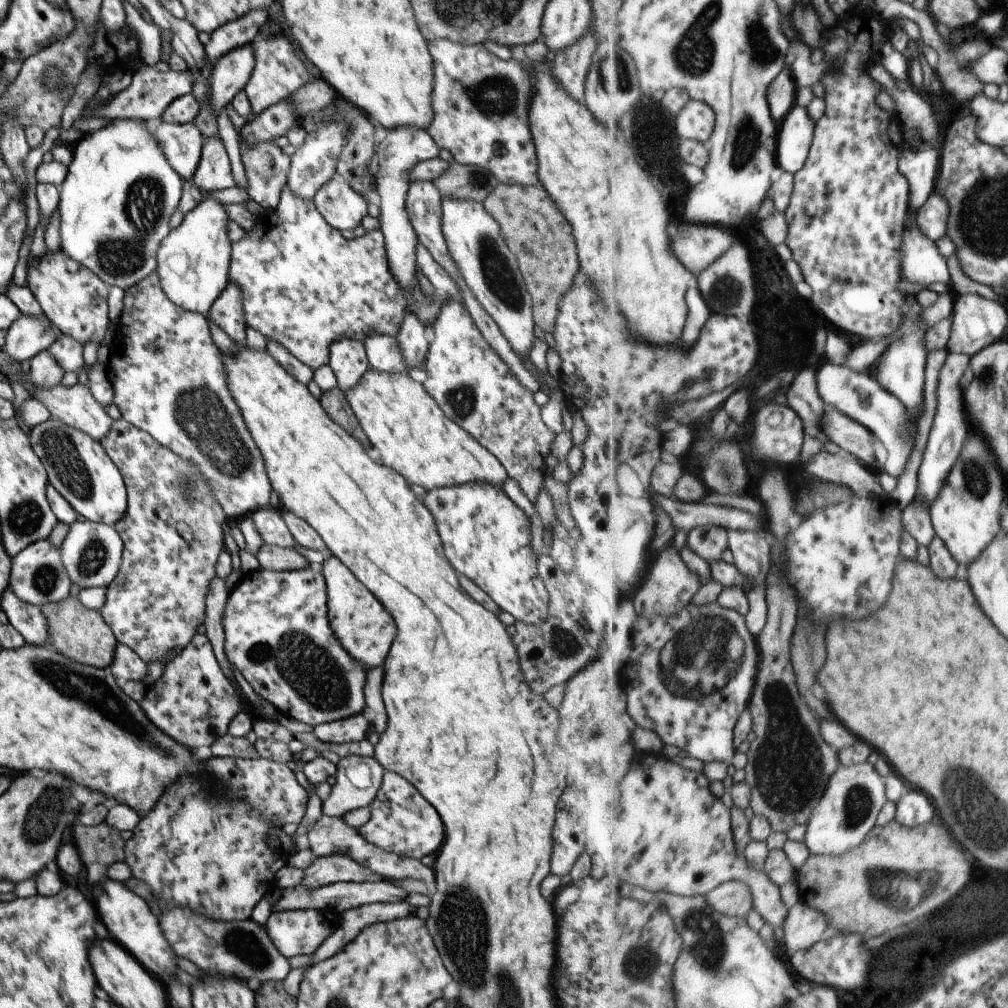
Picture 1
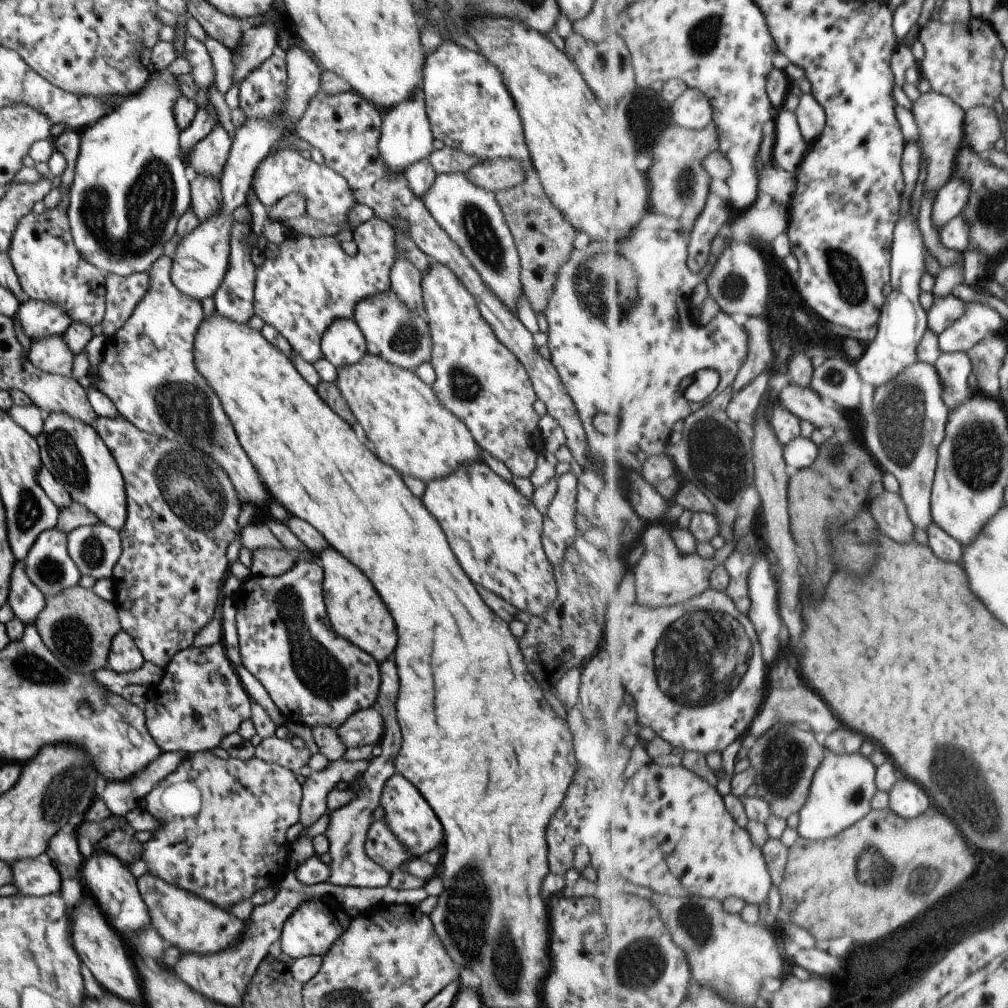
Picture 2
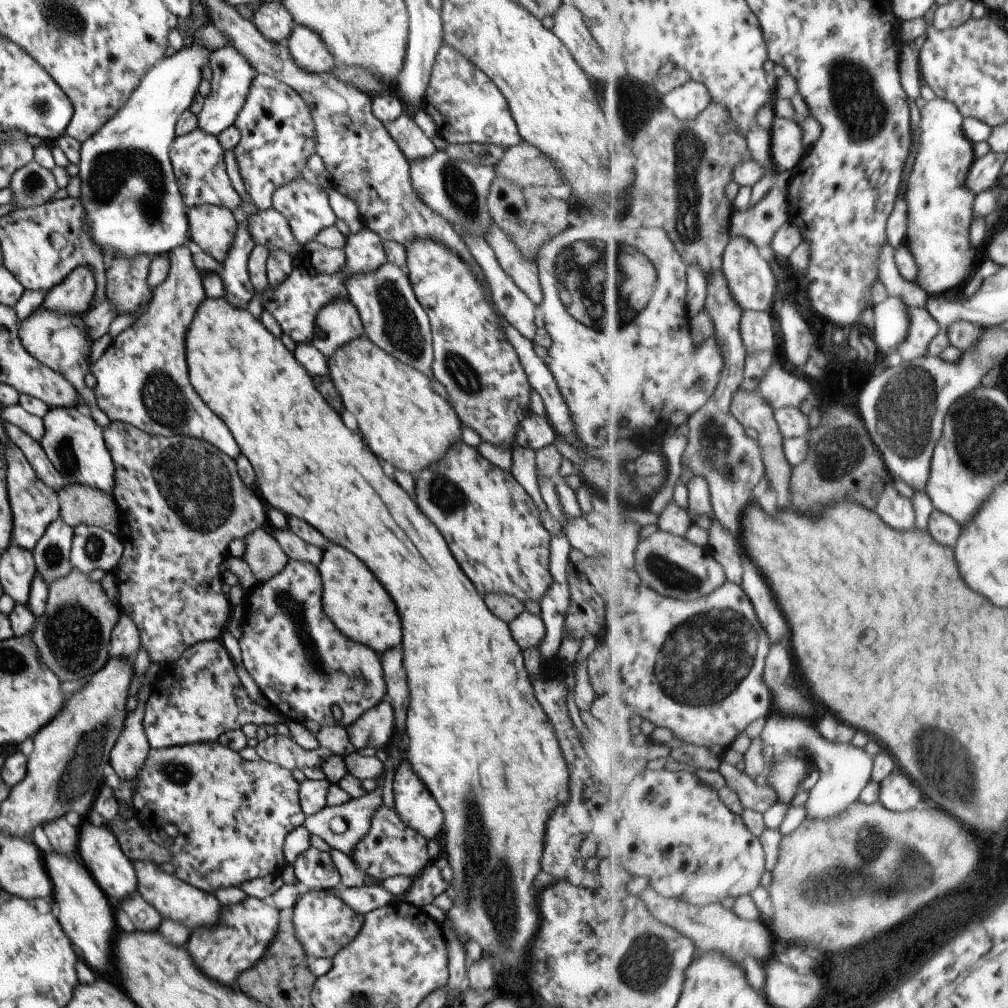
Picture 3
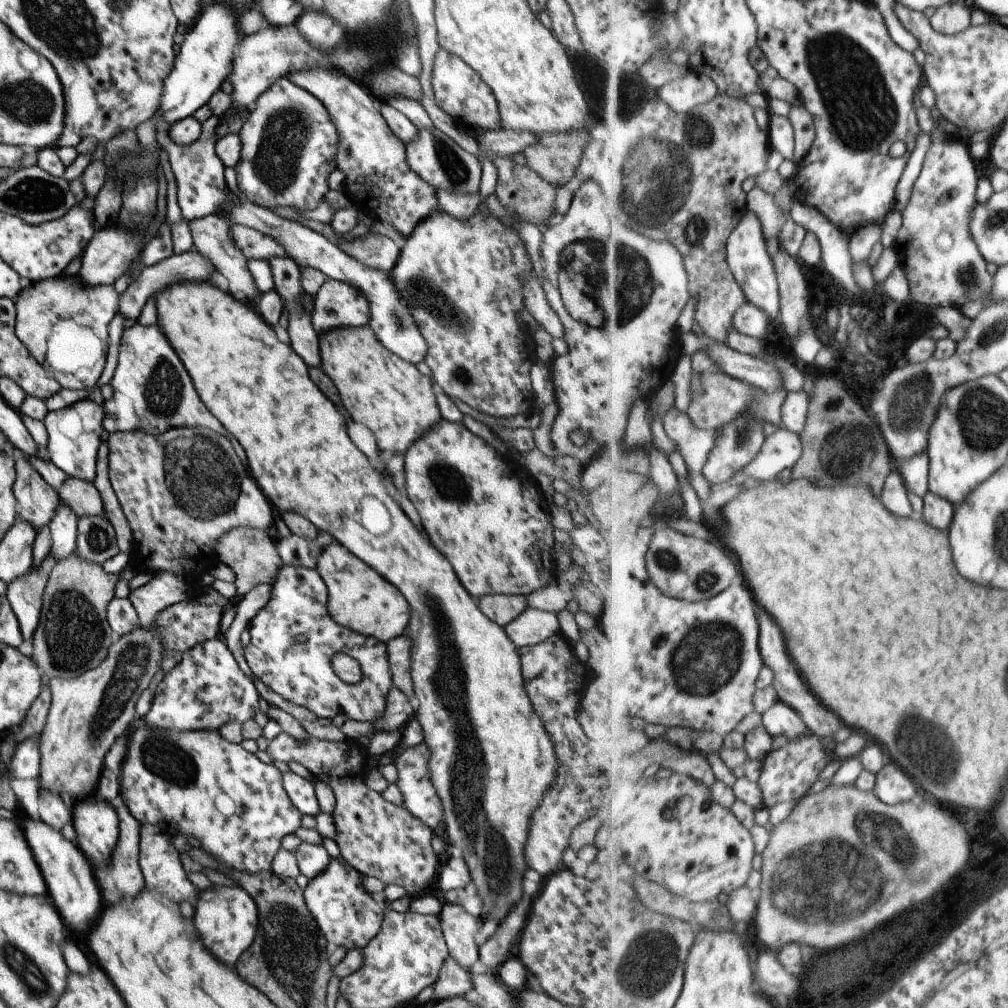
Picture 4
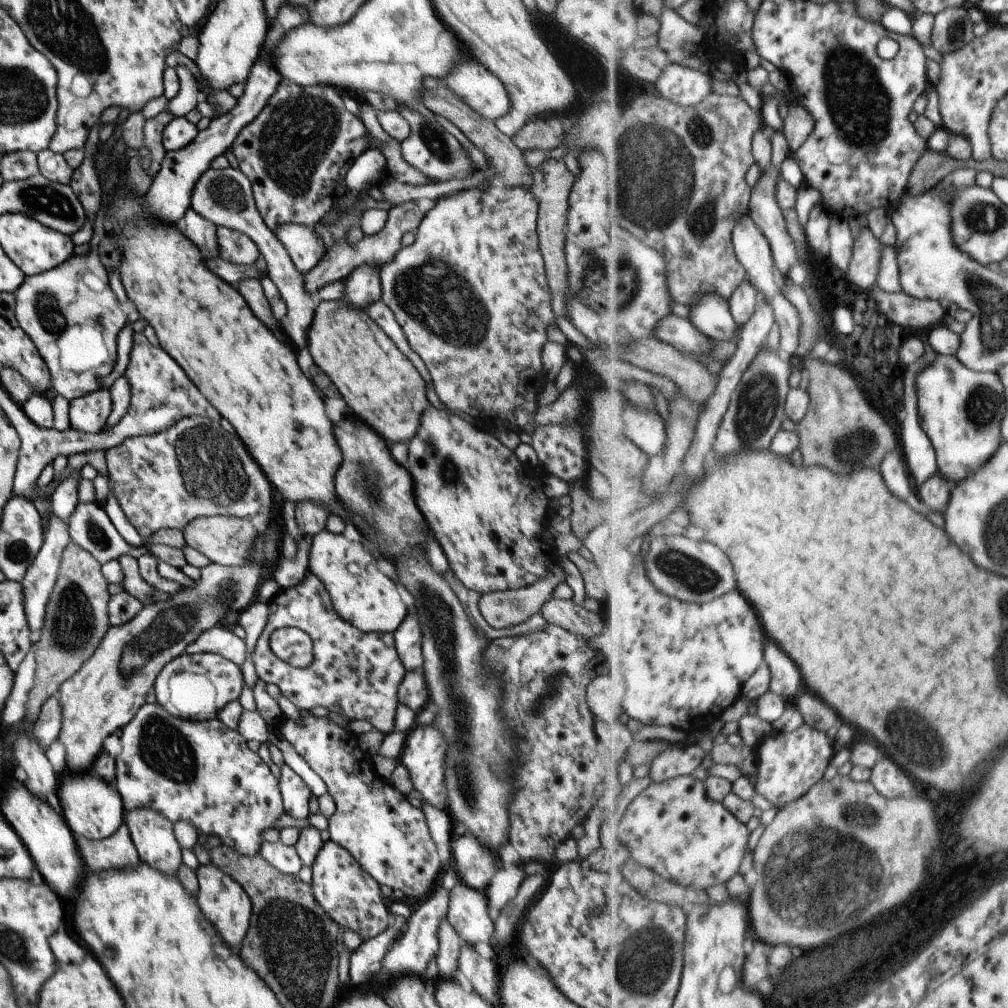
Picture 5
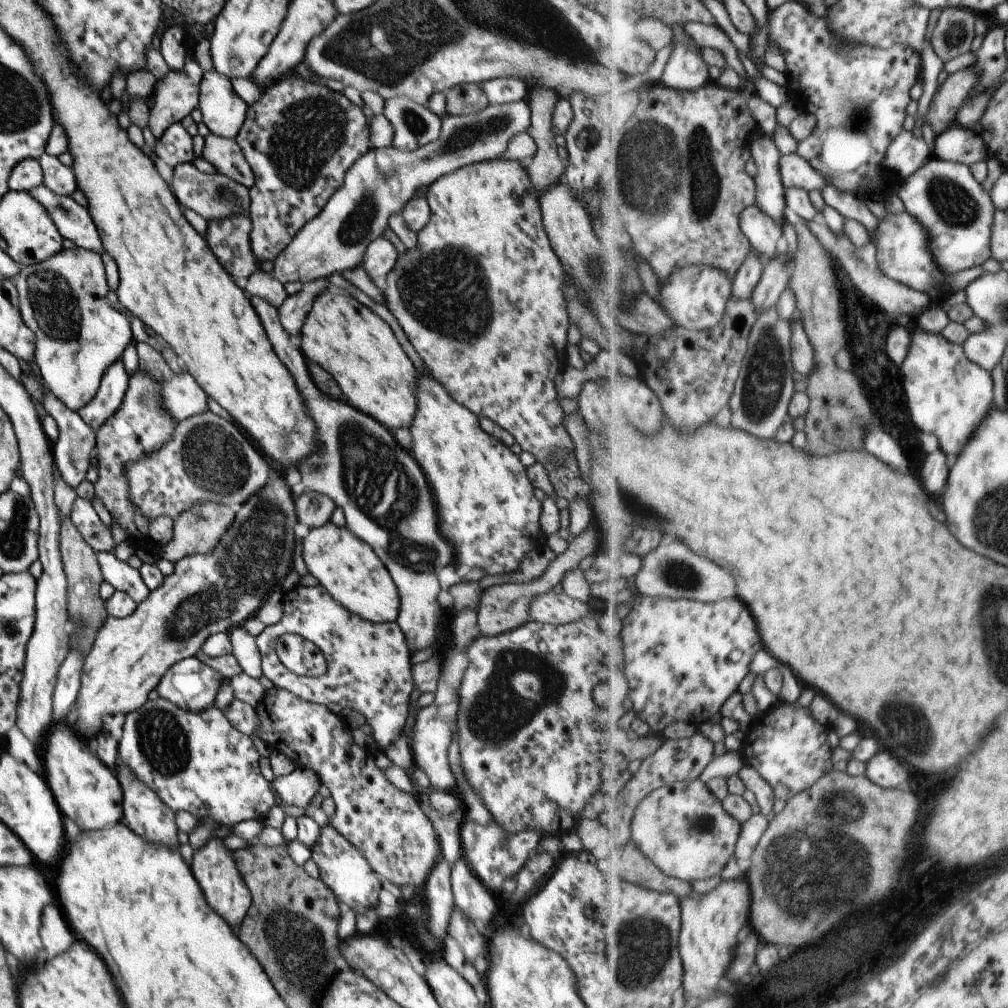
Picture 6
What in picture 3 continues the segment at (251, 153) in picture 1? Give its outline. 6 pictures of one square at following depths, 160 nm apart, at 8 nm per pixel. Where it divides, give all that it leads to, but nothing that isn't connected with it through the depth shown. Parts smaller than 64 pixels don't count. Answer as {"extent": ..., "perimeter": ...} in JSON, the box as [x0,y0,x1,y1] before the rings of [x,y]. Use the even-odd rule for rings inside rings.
{"extent":[271,177,336,246],"perimeter":[[[302,177],[295,179],[285,186],[276,188],[272,192],[271,207],[280,212],[289,222],[295,240],[304,246],[319,230],[331,226],[336,216],[330,209],[326,194],[317,184],[309,184]]]}

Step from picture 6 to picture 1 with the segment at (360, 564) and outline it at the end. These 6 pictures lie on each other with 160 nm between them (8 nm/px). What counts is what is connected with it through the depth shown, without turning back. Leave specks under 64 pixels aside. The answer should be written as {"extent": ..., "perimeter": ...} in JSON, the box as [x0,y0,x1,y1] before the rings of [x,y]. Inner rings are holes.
{"extent":[321,554,395,670],"perimeter":[[[327,554],[321,566],[325,592],[326,613],[329,626],[339,644],[366,670],[384,663],[387,650],[395,638],[395,624],[383,606],[371,596],[371,592],[331,554]]]}

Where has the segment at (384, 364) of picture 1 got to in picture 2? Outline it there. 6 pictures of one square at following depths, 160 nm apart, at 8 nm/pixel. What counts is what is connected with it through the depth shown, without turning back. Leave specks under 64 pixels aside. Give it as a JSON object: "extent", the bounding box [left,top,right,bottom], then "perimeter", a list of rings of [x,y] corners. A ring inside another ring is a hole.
{"extent":[352,286,432,371],"perimeter":[[[391,286],[383,292],[359,300],[354,306],[352,319],[363,335],[367,353],[410,371],[414,371],[419,364],[430,359],[432,340],[425,312],[418,313],[403,304]]]}

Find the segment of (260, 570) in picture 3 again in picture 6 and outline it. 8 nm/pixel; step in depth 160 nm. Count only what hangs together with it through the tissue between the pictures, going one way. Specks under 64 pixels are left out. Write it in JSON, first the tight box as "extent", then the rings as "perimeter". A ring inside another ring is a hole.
{"extent":[159,501,235,564],"perimeter":[[[215,501],[195,503],[188,509],[182,510],[172,519],[172,537],[168,543],[161,546],[161,550],[159,550],[161,558],[174,564],[181,557],[190,554],[207,554],[211,552],[220,536],[231,524],[234,513],[235,509]]]}

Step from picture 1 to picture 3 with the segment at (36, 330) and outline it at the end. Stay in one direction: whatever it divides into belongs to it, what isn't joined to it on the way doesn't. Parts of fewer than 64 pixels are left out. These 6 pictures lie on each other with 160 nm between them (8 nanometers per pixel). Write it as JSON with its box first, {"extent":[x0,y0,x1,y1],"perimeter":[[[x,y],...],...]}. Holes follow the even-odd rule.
{"extent":[39,266,95,314],"perimeter":[[[76,266],[50,288],[39,307],[63,314],[85,313],[93,302],[95,289],[93,271],[88,266]]]}

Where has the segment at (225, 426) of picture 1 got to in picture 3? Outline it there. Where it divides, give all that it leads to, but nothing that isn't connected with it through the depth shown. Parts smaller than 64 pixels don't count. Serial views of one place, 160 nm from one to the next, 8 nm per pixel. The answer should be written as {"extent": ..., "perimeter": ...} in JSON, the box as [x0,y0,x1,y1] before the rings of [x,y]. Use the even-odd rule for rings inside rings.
{"extent":[88,245,239,458],"perimeter":[[[187,245],[172,248],[168,253],[170,267],[165,279],[152,290],[147,310],[128,328],[121,330],[111,339],[106,351],[88,366],[96,383],[92,389],[99,410],[108,420],[122,422],[143,431],[148,435],[170,437],[171,435],[187,435],[191,438],[206,440],[216,449],[224,452],[229,458],[237,458],[239,450],[233,442],[225,424],[211,414],[202,398],[199,398],[189,382],[187,364],[185,364],[184,332],[191,322],[196,306],[205,298],[202,278],[195,268]]]}

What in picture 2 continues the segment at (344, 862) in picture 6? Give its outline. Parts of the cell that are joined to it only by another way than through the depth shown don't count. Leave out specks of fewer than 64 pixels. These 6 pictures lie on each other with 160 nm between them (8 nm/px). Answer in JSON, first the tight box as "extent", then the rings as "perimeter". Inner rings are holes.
{"extent":[278,898,351,961],"perimeter":[[[315,898],[303,901],[283,923],[278,938],[281,952],[291,961],[309,955],[322,957],[350,922],[351,918],[343,910],[329,911],[325,905],[325,899]]]}

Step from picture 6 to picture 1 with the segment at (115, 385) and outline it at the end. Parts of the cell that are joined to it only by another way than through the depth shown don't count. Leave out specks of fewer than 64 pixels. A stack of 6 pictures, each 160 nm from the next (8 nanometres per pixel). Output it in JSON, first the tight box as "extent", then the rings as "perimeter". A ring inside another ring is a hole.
{"extent":[28,419,127,525],"perimeter":[[[47,419],[45,422],[30,428],[28,439],[32,451],[42,462],[46,472],[46,480],[49,485],[63,497],[77,514],[81,514],[88,521],[103,523],[105,525],[115,524],[123,515],[127,506],[126,490],[122,476],[117,470],[115,463],[107,456],[101,442],[88,437],[79,429],[63,424],[59,419]]]}

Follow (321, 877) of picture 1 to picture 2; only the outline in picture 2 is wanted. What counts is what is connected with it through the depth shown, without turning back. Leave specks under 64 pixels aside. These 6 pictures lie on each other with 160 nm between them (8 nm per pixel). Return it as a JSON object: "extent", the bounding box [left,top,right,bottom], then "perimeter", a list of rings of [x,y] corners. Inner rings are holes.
{"extent":[323,659,401,888],"perimeter":[[[385,659],[378,665],[380,683],[375,707],[383,719],[383,732],[379,740],[379,756],[370,758],[370,765],[360,778],[360,789],[353,799],[335,810],[328,811],[327,826],[323,834],[328,842],[330,875],[326,880],[337,886],[363,888],[383,888],[388,885],[390,872],[375,864],[364,853],[364,842],[369,825],[373,822],[373,810],[380,806],[380,796],[387,779],[396,772],[394,760],[401,744],[400,728],[396,719],[395,698],[397,698],[397,672],[393,660]]]}

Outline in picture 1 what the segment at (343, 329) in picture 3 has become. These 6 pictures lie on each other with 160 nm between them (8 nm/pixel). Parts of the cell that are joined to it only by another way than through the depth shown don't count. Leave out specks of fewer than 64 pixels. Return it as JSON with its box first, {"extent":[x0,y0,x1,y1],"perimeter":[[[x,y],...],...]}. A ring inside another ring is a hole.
{"extent":[327,337,368,392],"perimeter":[[[347,337],[333,340],[328,348],[327,365],[335,375],[337,387],[345,392],[368,369],[364,344]]]}

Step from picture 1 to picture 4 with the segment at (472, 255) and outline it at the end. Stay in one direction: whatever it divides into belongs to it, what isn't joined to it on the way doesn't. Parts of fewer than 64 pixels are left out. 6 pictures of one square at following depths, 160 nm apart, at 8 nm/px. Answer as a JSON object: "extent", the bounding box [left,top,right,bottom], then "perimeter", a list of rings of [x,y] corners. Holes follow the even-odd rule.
{"extent":[404,127,481,195],"perimeter":[[[435,127],[419,129],[417,138],[404,144],[404,153],[409,168],[435,190],[447,190],[458,195],[478,190],[481,174],[479,161]]]}

